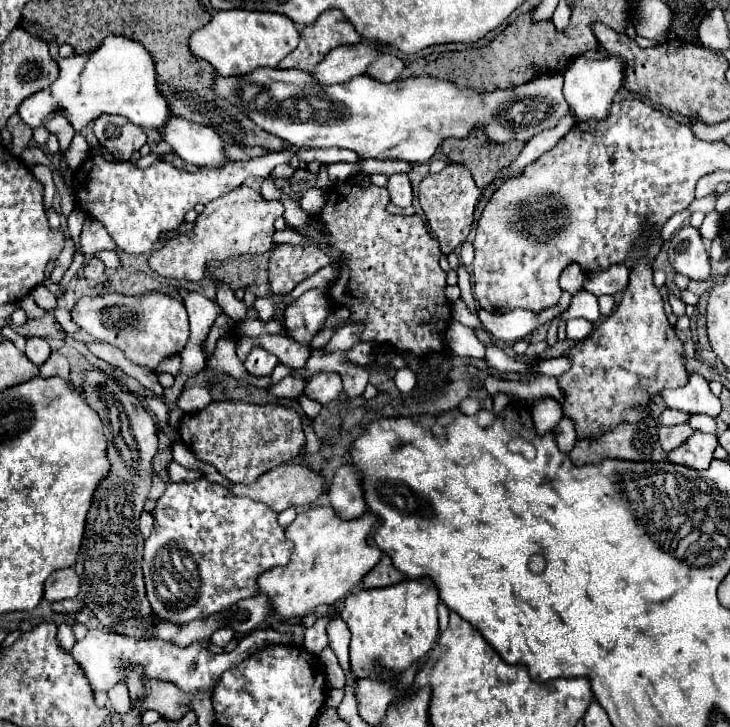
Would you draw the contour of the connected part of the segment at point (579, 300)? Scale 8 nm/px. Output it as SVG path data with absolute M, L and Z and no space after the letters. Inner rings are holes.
M585 289L577 291L577 293L573 295L573 299L571 299L569 309L563 313L563 319L565 319L565 321L575 319L575 317L583 317L583 319L595 323L595 321L601 317L599 305L597 305L597 297L591 295L589 291L585 291Z

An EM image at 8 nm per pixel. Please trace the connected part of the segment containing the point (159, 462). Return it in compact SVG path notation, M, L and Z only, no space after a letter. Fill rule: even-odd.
M167 447L163 451L159 451L155 457L153 457L153 469L155 473L161 473L163 469L167 469L167 465L173 461L173 447Z

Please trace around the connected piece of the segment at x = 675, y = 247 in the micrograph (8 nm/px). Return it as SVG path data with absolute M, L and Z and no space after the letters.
M685 225L681 227L667 245L667 257L671 267L689 277L691 281L705 281L711 277L709 255L701 241L699 229Z

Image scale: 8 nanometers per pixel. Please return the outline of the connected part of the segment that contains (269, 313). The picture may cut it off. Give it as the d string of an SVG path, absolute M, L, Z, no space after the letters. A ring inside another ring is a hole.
M271 295L271 297L259 297L257 301L255 301L255 307L257 307L257 311L259 311L259 319L261 321L269 321L269 319L273 319L273 315L275 315L275 311L277 311L277 301L275 301L275 297Z

